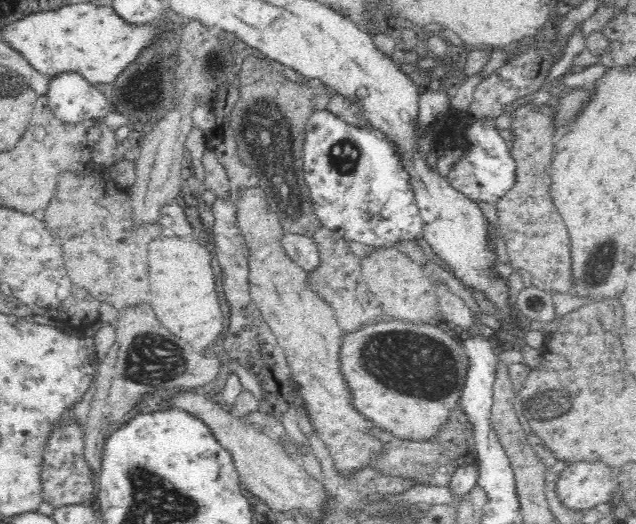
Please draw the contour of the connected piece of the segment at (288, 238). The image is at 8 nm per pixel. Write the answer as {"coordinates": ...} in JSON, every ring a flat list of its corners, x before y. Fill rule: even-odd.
{"coordinates":[[284,231,280,242,288,257,299,264,302,271,314,269,318,263,318,248,313,236]]}

